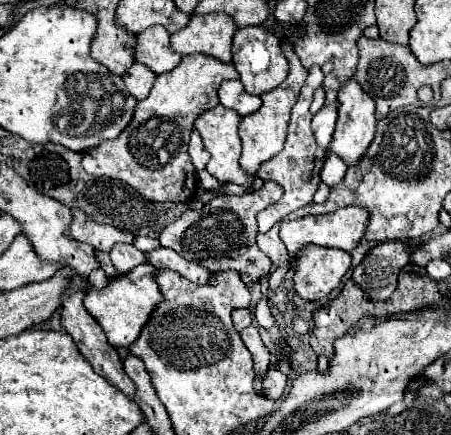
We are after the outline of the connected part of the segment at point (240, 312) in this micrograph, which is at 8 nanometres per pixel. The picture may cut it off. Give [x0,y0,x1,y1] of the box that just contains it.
[232,308,252,331]

